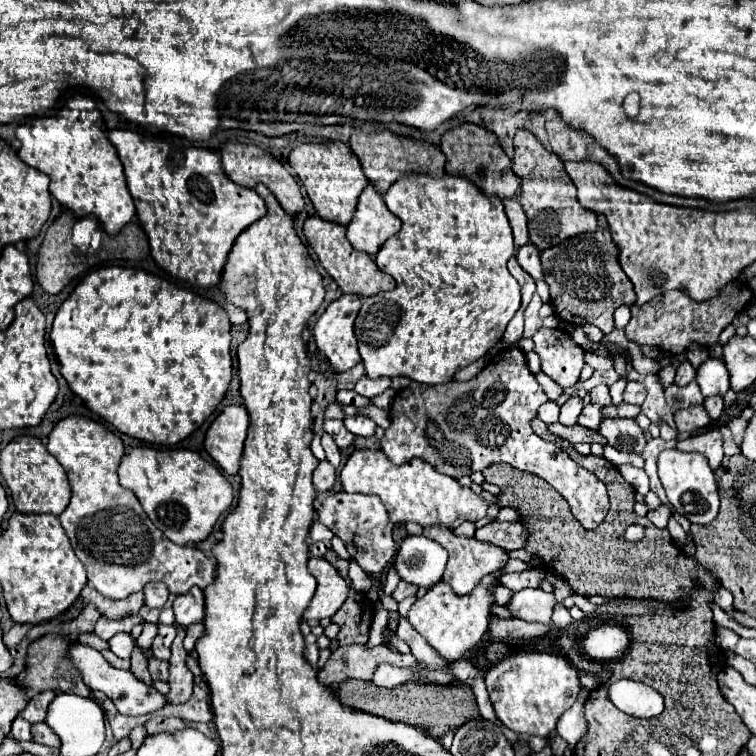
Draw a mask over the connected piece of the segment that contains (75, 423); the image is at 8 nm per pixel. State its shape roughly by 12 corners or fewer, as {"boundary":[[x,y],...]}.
{"boundary":[[82,414],[50,432],[72,488],[60,522],[90,586],[172,594],[214,564],[154,528],[118,484],[118,434]]}

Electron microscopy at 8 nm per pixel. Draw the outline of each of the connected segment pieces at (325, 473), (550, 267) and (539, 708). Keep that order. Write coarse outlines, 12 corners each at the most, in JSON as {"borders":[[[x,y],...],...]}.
{"borders":[[[322,460],[314,470],[314,486],[328,492],[336,482],[336,468]],[[606,216],[542,252],[556,314],[614,330],[636,300]],[[514,652],[484,676],[498,720],[548,738],[576,702],[560,654]]]}

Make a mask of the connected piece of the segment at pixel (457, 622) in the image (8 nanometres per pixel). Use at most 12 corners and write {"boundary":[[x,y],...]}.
{"boundary":[[434,584],[410,608],[422,638],[448,662],[488,630],[492,586],[466,596]]}

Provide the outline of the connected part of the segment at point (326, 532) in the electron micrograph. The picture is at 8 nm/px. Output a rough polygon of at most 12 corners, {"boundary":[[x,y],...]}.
{"boundary":[[322,522],[310,528],[310,542],[332,540],[334,532]]}

